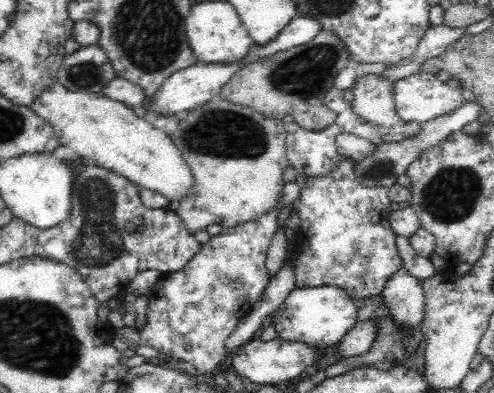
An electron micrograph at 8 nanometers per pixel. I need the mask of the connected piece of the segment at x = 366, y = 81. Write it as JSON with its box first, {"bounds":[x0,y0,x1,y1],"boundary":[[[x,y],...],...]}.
{"bounds":[352,73,420,142],"boundary":[[[364,73],[360,77],[356,77],[356,81],[352,84],[353,101],[352,109],[366,123],[374,126],[380,132],[382,142],[393,142],[394,140],[404,139],[406,136],[417,134],[420,122],[414,120],[404,120],[396,111],[396,102],[394,102],[394,85],[396,80],[386,78],[380,73]]]}

